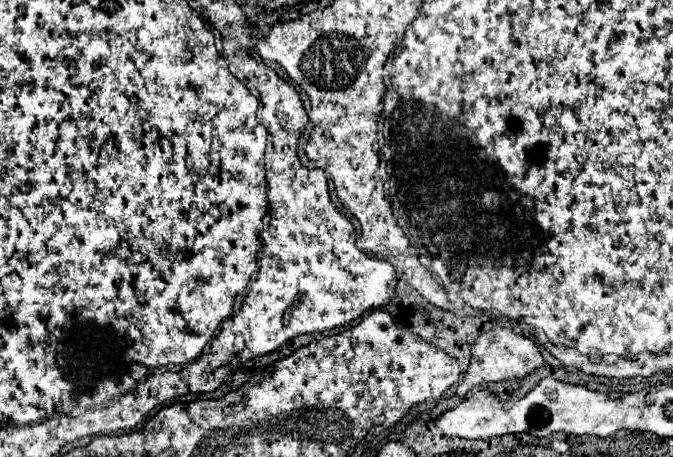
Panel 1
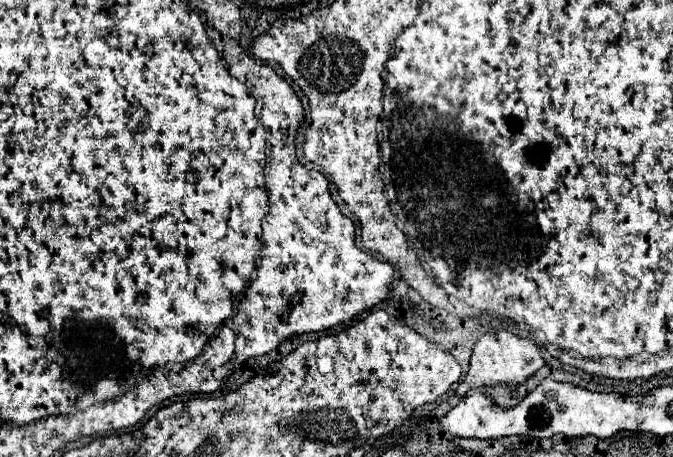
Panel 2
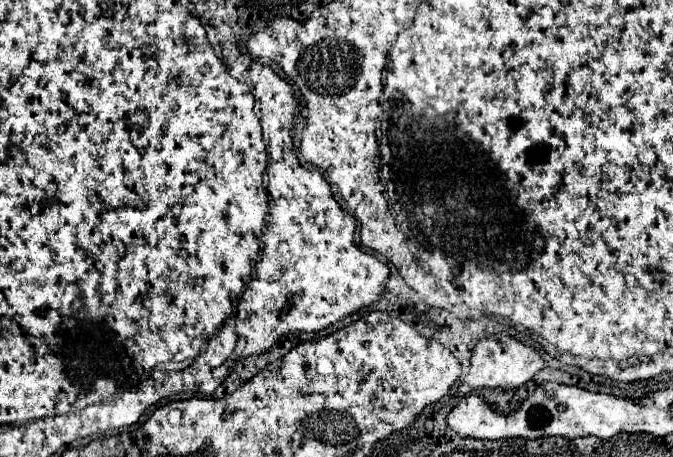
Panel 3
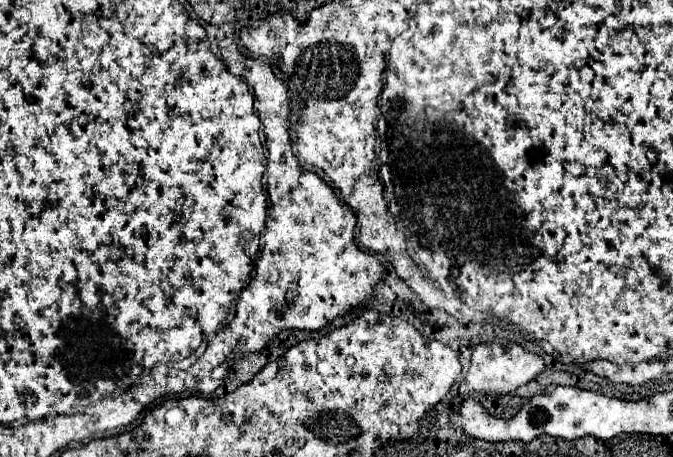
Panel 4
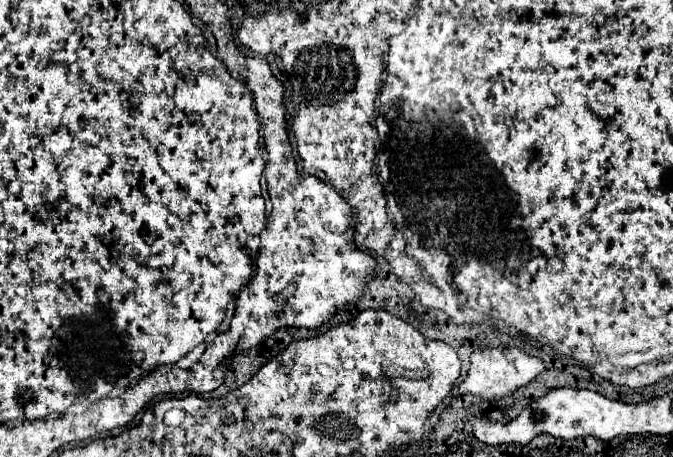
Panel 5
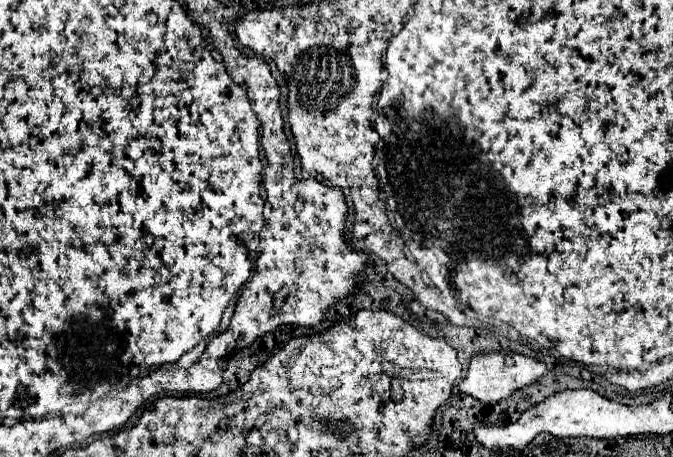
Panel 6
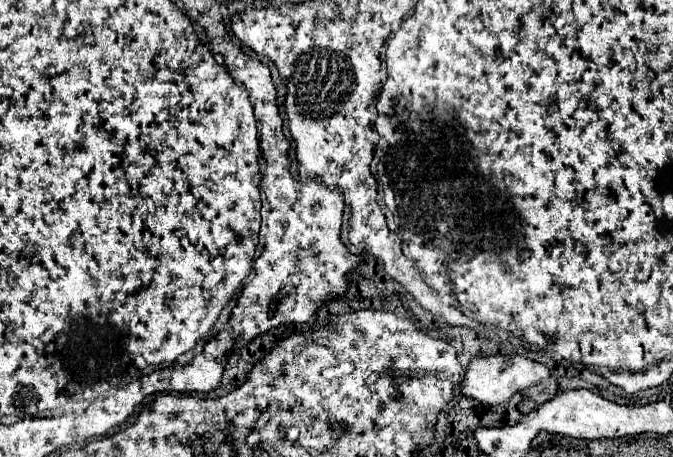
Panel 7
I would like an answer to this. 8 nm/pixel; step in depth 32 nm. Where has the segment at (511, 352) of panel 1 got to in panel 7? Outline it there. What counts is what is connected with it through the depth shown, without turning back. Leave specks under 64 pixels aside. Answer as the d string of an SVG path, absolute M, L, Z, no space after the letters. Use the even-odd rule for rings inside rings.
M502 354L486 356L486 358L480 356L480 358L474 358L468 366L466 380L462 382L462 394L478 400L482 404L498 406L502 402L508 402L512 398L512 394L516 394L516 392L520 392L528 386L540 384L548 378L550 378L548 366L536 364L536 362L532 362L528 358L522 358L522 356L502 356Z

